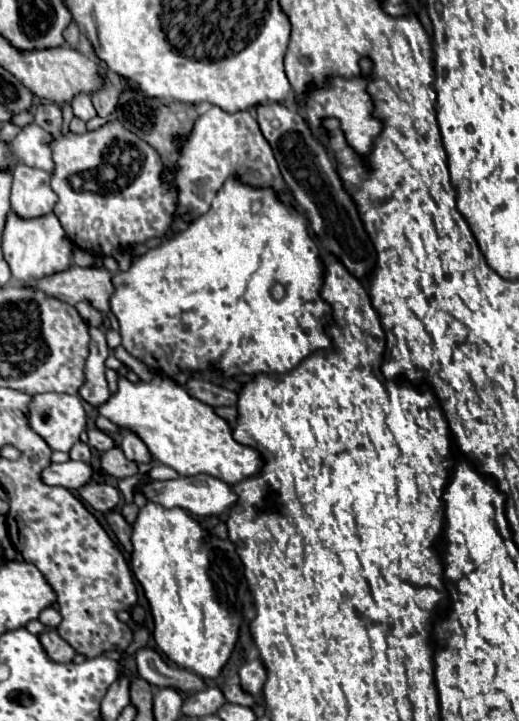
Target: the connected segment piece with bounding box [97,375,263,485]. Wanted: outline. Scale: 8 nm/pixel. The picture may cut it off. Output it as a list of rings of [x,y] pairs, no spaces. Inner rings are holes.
[[[123,375],[117,377],[117,391],[99,407],[99,413],[121,429],[133,431],[151,451],[151,455],[173,467],[179,475],[211,475],[229,485],[253,477],[261,469],[261,457],[255,449],[245,447],[233,439],[231,427],[221,419],[213,407],[189,397],[181,385],[165,375],[155,375],[151,381],[131,383]]]

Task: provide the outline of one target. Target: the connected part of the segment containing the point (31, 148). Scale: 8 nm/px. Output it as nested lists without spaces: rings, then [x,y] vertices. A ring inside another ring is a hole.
[[[29,123],[29,125],[21,127],[19,135],[9,143],[9,147],[11,147],[15,159],[19,159],[21,163],[51,173],[55,165],[51,161],[51,149],[49,149],[47,141],[51,141],[51,135],[45,129],[41,129],[39,125]]]

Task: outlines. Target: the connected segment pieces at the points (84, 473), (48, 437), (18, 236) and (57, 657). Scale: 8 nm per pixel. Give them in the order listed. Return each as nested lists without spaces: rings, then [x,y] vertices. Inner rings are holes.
[[[65,461],[57,465],[49,465],[41,471],[41,481],[45,485],[59,485],[69,491],[79,489],[93,477],[93,467],[83,461]]]
[[[39,393],[39,395],[31,395],[27,421],[29,421],[29,427],[39,437],[43,437],[53,451],[69,451],[79,441],[79,435],[85,431],[85,409],[77,395]]]
[[[9,211],[3,229],[3,257],[13,279],[29,281],[31,277],[45,277],[47,273],[59,273],[59,269],[67,269],[67,265],[71,265],[71,241],[53,213],[35,219],[23,219]]]
[[[47,629],[43,635],[39,635],[39,641],[47,657],[55,663],[69,663],[75,657],[75,649],[67,645],[67,641],[63,641],[55,629]]]

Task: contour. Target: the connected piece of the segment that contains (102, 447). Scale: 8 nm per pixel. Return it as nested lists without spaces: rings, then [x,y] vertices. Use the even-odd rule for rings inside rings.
[[[89,429],[87,431],[87,443],[89,443],[89,447],[93,447],[93,449],[97,449],[97,451],[107,451],[107,449],[111,449],[115,443],[113,443],[113,439],[109,437],[109,435],[105,435],[103,431],[99,431],[99,429]]]

